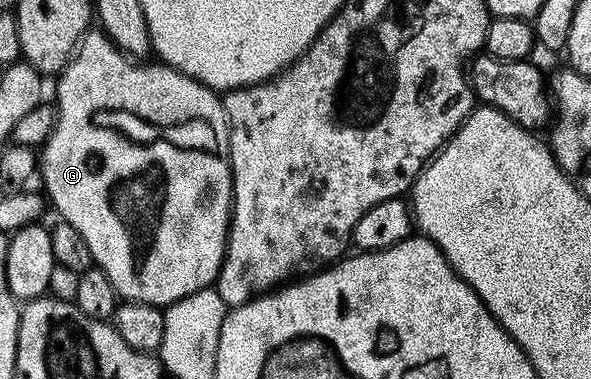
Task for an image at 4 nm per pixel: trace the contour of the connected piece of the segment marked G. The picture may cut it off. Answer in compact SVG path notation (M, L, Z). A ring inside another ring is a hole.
M88 30L86 34L79 39L79 43L71 57L67 61L67 65L63 67L62 72L58 73L57 81L59 85L55 88L55 98L53 104L57 109L57 119L55 128L51 132L45 144L41 148L41 180L43 176L43 188L46 199L60 213L58 214L62 220L69 222L69 226L73 226L76 230L81 230L81 238L85 238L86 244L89 245L89 254L92 261L100 268L105 270L105 274L109 274L109 282L113 282L115 291L119 293L124 301L140 300L146 304L157 304L166 306L177 302L181 298L185 298L189 294L193 294L202 288L212 287L215 279L219 276L219 271L223 265L223 258L227 254L227 233L231 227L231 206L233 203L233 193L231 190L231 161L229 159L229 145L227 142L227 115L223 109L223 101L212 89L206 88L200 80L195 80L191 76L185 75L183 72L176 72L165 63L154 62L155 64L147 65L147 62L136 62L126 52L116 50L115 43L109 39L101 30Z

